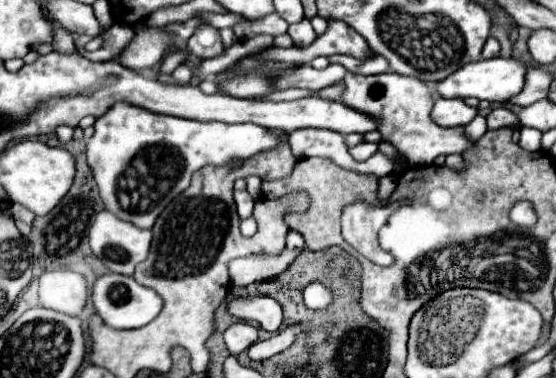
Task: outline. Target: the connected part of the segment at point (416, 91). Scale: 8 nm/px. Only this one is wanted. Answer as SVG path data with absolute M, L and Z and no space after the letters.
M346 73L340 101L360 113L366 113L368 117L374 117L382 141L392 143L406 157L408 165L426 167L438 155L464 153L472 147L472 143L464 137L462 127L444 129L430 119L430 109L434 103L432 95L432 87L422 85L422 81L418 81L416 77L402 77L396 73L364 77L356 73Z

